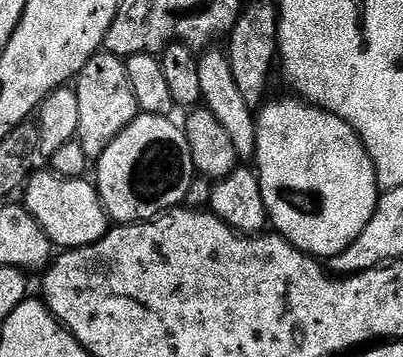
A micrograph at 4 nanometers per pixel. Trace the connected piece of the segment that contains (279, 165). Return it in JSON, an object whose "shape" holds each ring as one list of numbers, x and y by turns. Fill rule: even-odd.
{"shape":[[290,96,280,101,268,100,258,110,253,165,259,175,261,195,265,199,267,216,273,229,275,225,274,232,303,253,309,253,316,259,330,259,345,251,345,247,349,247,349,243,365,231,365,223,373,219,373,211,381,196,379,180,373,159,369,159,369,151,365,151,357,131,353,131,345,119,326,109,318,109,298,96]]}

